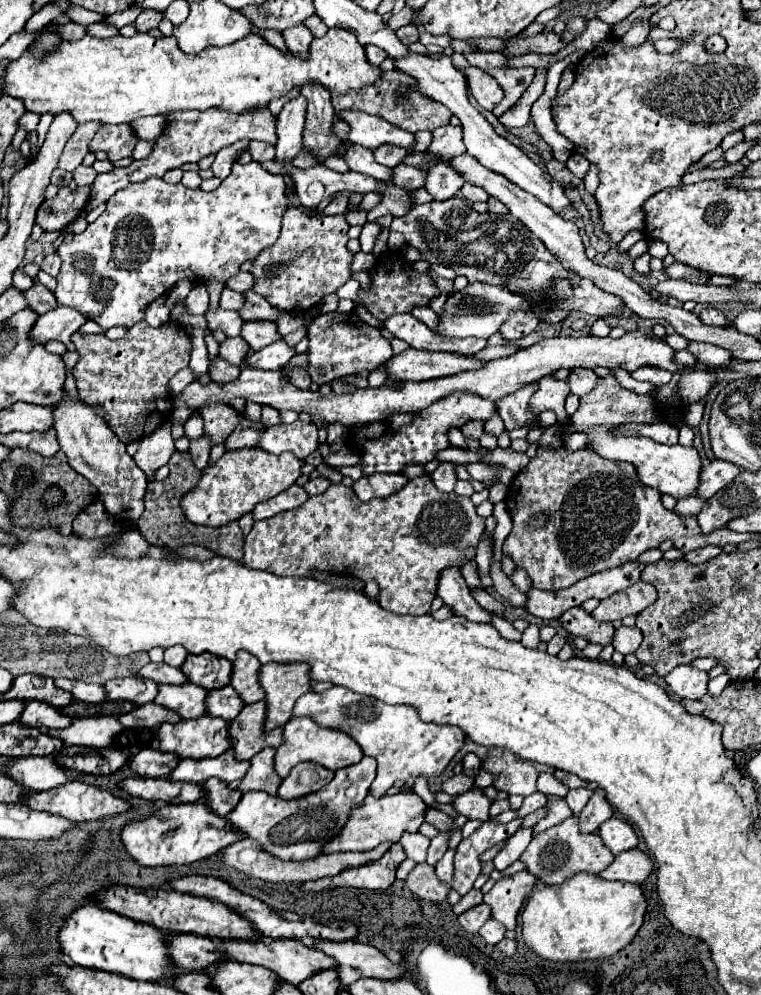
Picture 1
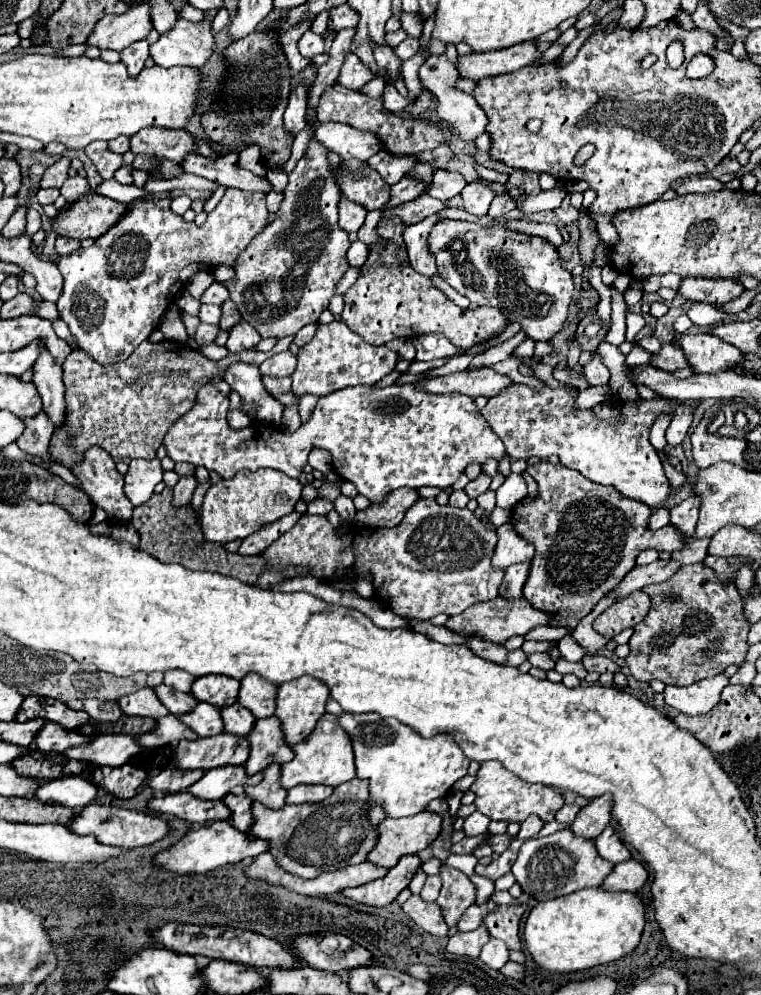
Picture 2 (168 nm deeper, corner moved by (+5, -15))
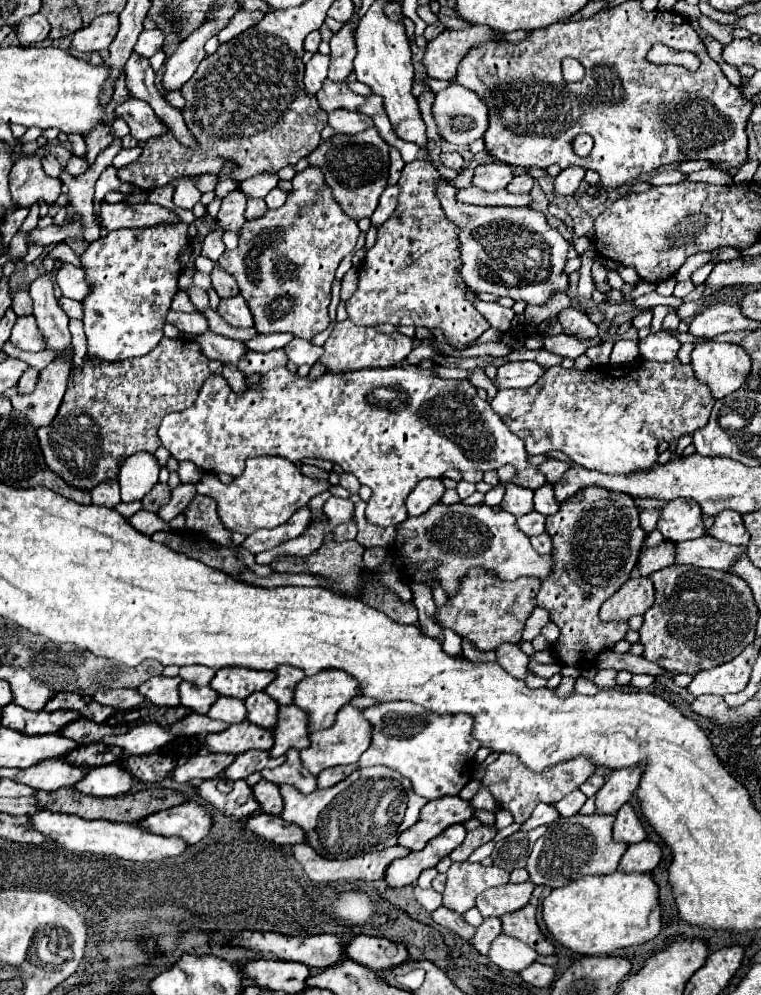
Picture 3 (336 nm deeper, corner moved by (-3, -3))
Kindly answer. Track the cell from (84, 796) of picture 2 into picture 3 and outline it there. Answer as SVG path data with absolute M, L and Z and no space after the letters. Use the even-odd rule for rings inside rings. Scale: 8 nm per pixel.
M120 764L94 766L86 772L82 780L74 784L74 788L88 796L120 796L130 792L132 776Z

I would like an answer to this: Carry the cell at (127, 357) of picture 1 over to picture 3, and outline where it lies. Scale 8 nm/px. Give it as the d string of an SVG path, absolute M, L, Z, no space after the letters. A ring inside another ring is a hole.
M162 338L158 348L146 356L128 358L120 362L104 362L92 356L86 356L82 368L72 366L68 378L68 390L60 404L58 416L50 424L50 456L48 464L52 472L58 472L66 482L76 488L94 488L98 482L110 480L118 474L118 458L132 456L140 450L156 452L160 448L158 428L166 414L190 408L196 402L198 388L210 374L208 358L202 354L202 348L196 340L186 338Z

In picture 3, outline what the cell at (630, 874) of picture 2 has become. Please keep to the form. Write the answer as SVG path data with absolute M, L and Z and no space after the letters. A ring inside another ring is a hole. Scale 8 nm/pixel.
M638 842L634 846L628 846L624 852L618 870L620 872L652 872L662 858L660 848L654 842Z

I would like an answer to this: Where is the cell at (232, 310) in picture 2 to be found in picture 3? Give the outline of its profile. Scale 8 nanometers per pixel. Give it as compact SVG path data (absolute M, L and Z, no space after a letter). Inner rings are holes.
M216 264L216 268L212 270L210 276L214 280L214 290L218 292L220 298L232 298L232 296L238 296L240 294L236 280L230 274L222 272L222 268L218 264Z

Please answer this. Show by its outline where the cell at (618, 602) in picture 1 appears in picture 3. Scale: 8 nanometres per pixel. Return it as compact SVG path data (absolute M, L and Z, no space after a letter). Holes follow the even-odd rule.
M630 578L622 584L622 588L610 596L600 608L600 620L628 620L630 616L644 614L654 604L654 586L650 578Z

